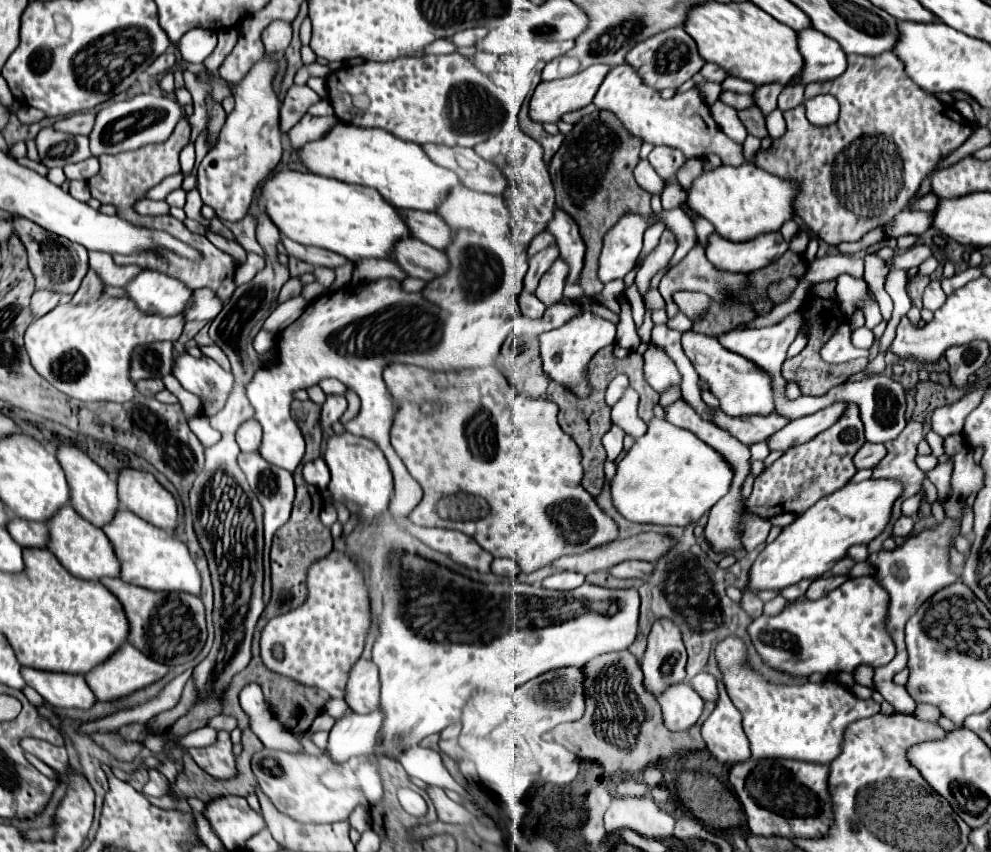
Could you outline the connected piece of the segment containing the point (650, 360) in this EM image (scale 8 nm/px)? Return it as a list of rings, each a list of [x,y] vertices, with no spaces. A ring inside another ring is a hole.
[[[648,346],[644,354],[644,380],[656,390],[664,392],[666,388],[680,384],[680,372],[674,362],[666,356],[660,346]]]

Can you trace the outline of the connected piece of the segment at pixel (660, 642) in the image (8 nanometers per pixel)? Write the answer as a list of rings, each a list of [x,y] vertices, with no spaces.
[[[656,620],[650,628],[648,648],[642,658],[644,686],[652,694],[660,694],[670,684],[686,678],[686,648],[682,634],[670,620]]]

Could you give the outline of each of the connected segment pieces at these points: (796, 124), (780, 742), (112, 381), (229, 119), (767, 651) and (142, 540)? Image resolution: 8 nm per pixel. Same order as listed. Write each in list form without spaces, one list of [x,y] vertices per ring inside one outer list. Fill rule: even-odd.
[[[882,52],[878,56],[848,54],[848,66],[842,76],[828,82],[806,84],[806,98],[818,94],[832,94],[838,100],[838,120],[828,126],[814,126],[808,122],[804,106],[786,110],[786,134],[772,140],[768,150],[756,154],[756,166],[798,184],[794,214],[816,238],[834,246],[840,242],[856,242],[866,232],[888,224],[910,204],[924,178],[972,134],[972,126],[954,106],[948,106],[934,94],[918,88],[918,84],[904,74],[904,66],[894,52]]]
[[[730,636],[716,648],[718,668],[730,700],[742,714],[742,730],[750,740],[754,758],[792,758],[816,764],[830,764],[842,746],[844,728],[860,718],[880,712],[880,704],[872,698],[860,700],[838,682],[806,682],[800,686],[768,684],[750,664],[742,638]]]
[[[100,298],[96,302],[82,306],[74,306],[74,304],[56,306],[52,312],[34,320],[24,332],[24,350],[30,358],[32,368],[38,374],[42,374],[42,378],[46,378],[56,390],[86,402],[96,402],[96,400],[126,402],[136,396],[134,382],[128,378],[132,348],[146,342],[176,340],[182,334],[182,326],[184,326],[184,316],[144,314],[136,308],[136,304],[130,298],[120,298],[120,300]]]
[[[268,54],[260,62],[256,62],[250,72],[238,82],[234,90],[236,106],[226,116],[214,148],[198,166],[198,192],[202,196],[202,202],[214,208],[220,220],[242,220],[248,212],[248,206],[252,204],[256,188],[272,174],[282,158],[278,128],[280,102],[276,98],[276,92],[272,90],[274,74],[274,54]]]
[[[858,576],[848,578],[840,588],[832,590],[820,600],[806,600],[798,598],[792,604],[788,604],[780,614],[776,616],[760,616],[750,626],[750,638],[754,648],[760,652],[760,656],[774,668],[790,672],[794,676],[808,678],[812,672],[854,672],[860,664],[870,664],[872,668],[888,664],[896,656],[894,640],[886,628],[888,620],[888,592],[880,586],[878,578],[874,576]]]
[[[122,508],[118,510],[116,520],[110,520],[110,524],[106,524],[106,528],[102,530],[108,536],[114,554],[118,554],[120,558],[120,580],[150,590],[182,590],[196,596],[200,594],[200,574],[196,570],[196,564],[188,554],[186,544],[178,540],[174,534],[150,526],[142,518],[130,514],[130,510]]]

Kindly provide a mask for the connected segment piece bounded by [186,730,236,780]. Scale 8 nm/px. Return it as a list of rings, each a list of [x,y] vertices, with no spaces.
[[[218,730],[216,742],[212,746],[206,746],[206,748],[190,748],[186,752],[194,758],[194,762],[204,772],[208,772],[214,778],[228,780],[228,778],[236,776],[230,734],[226,734],[224,730]]]

